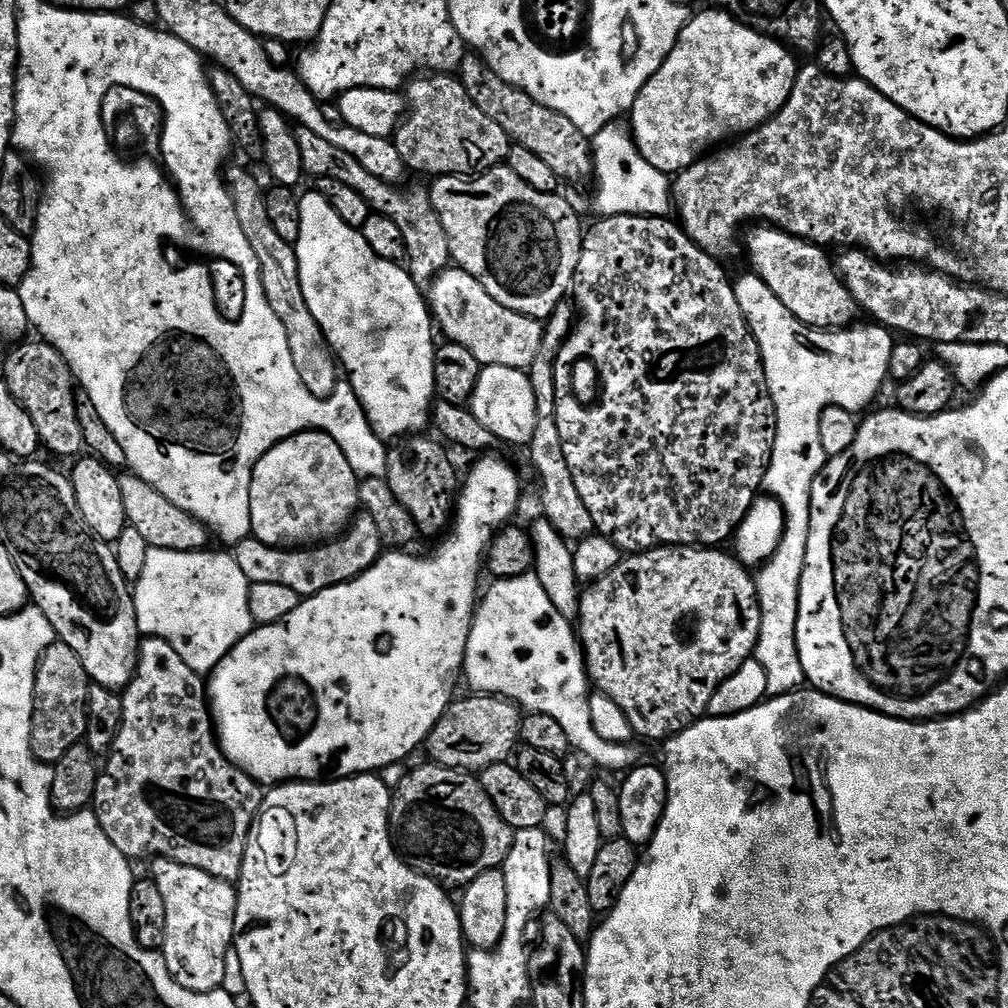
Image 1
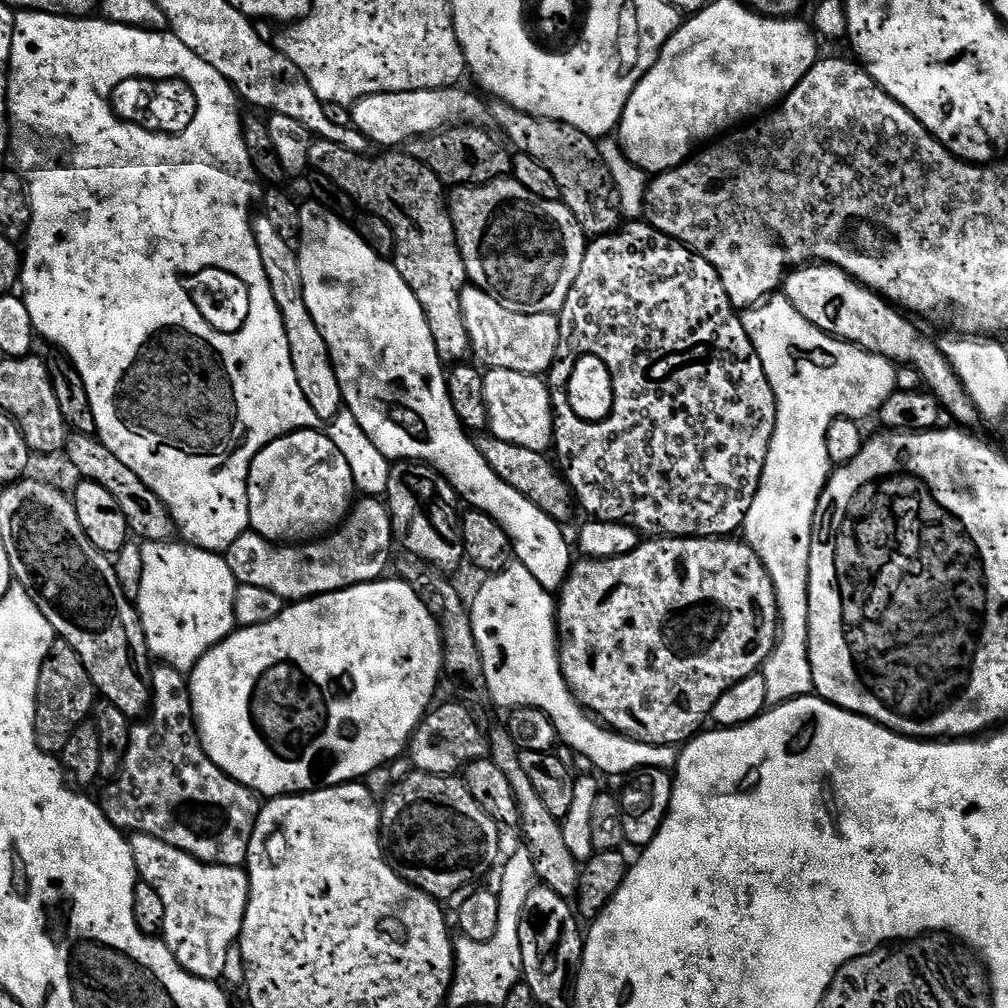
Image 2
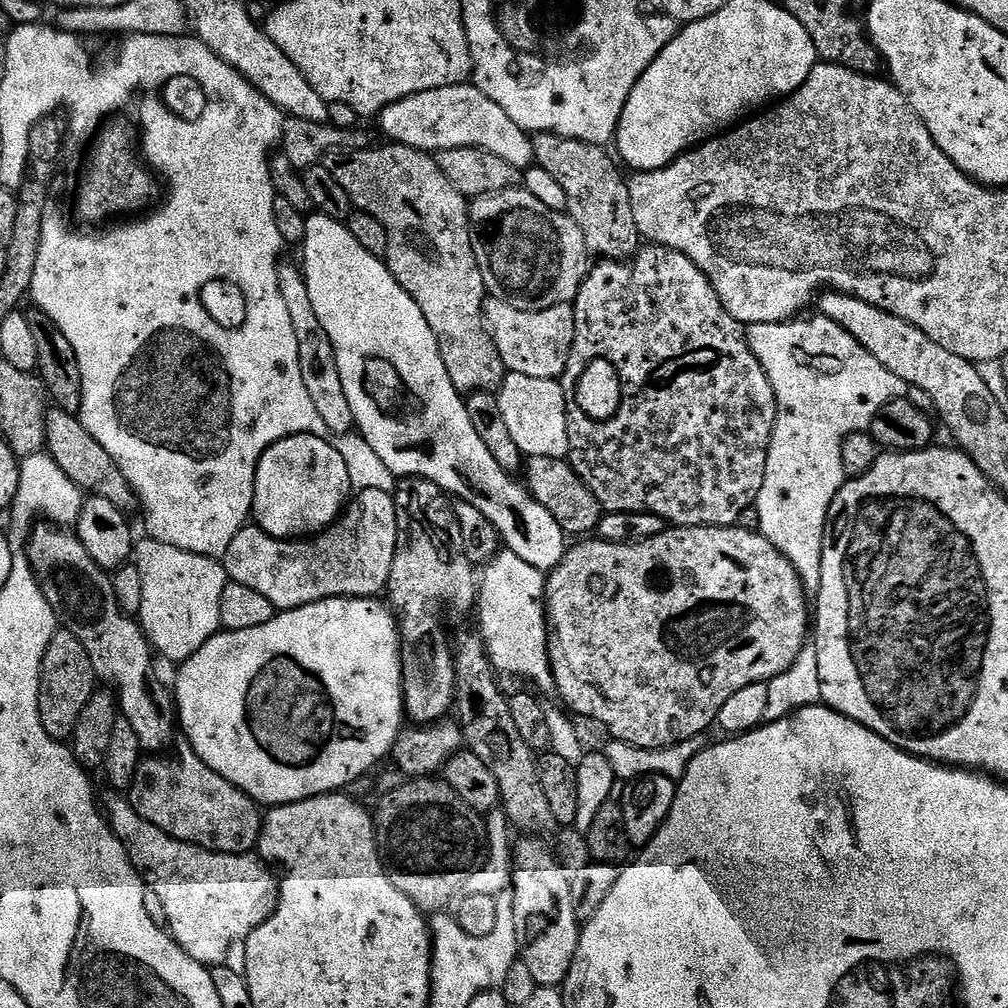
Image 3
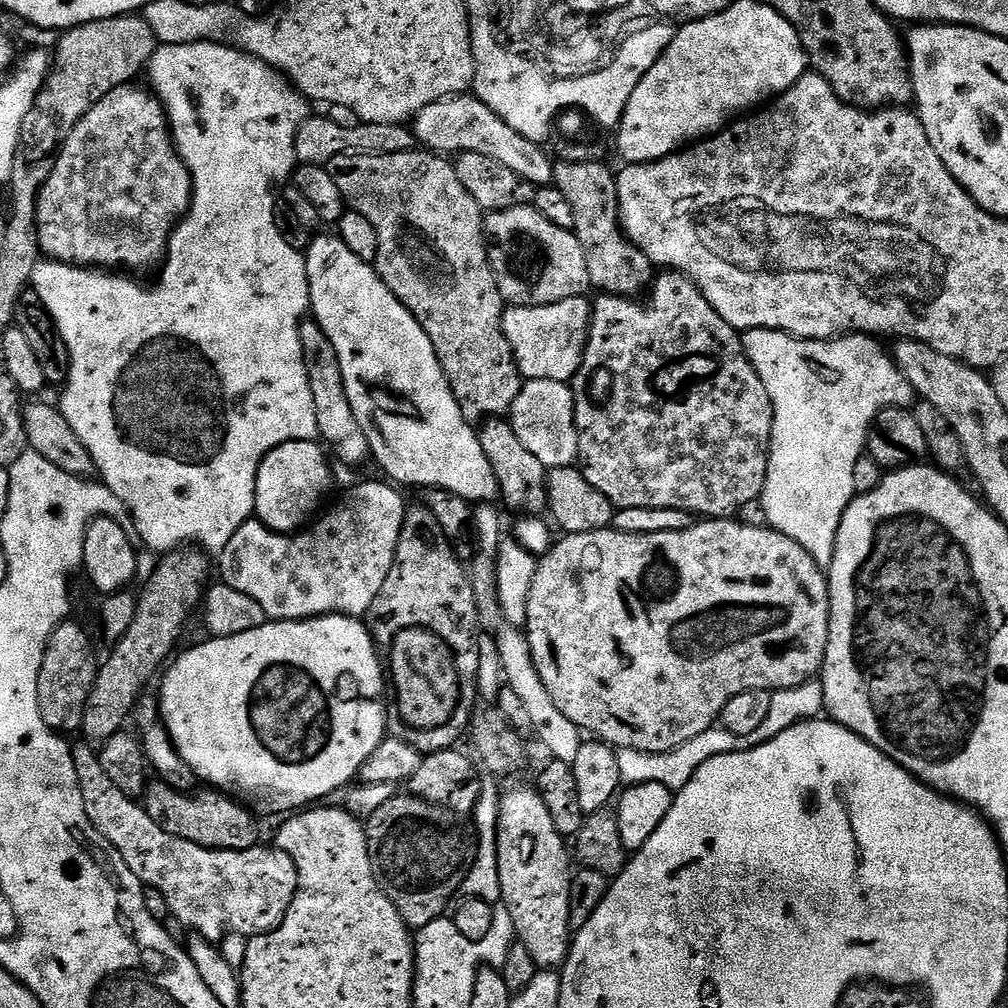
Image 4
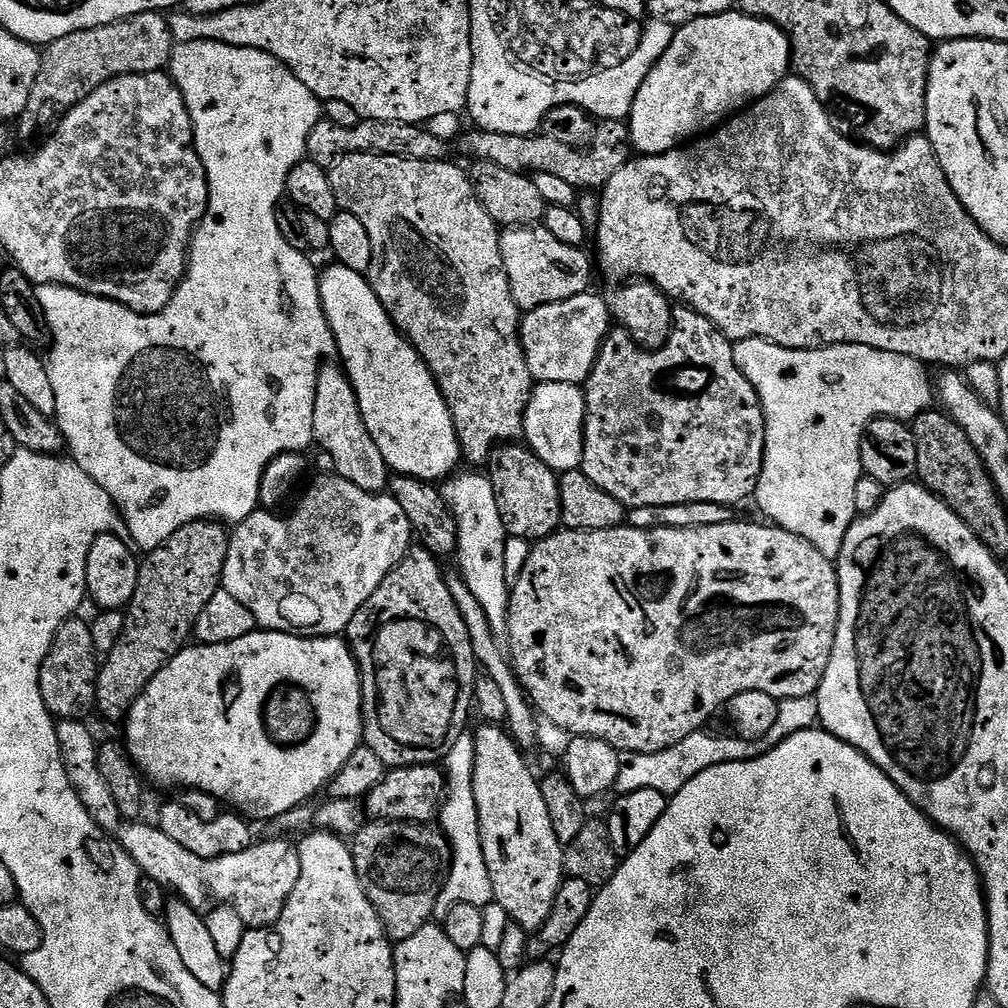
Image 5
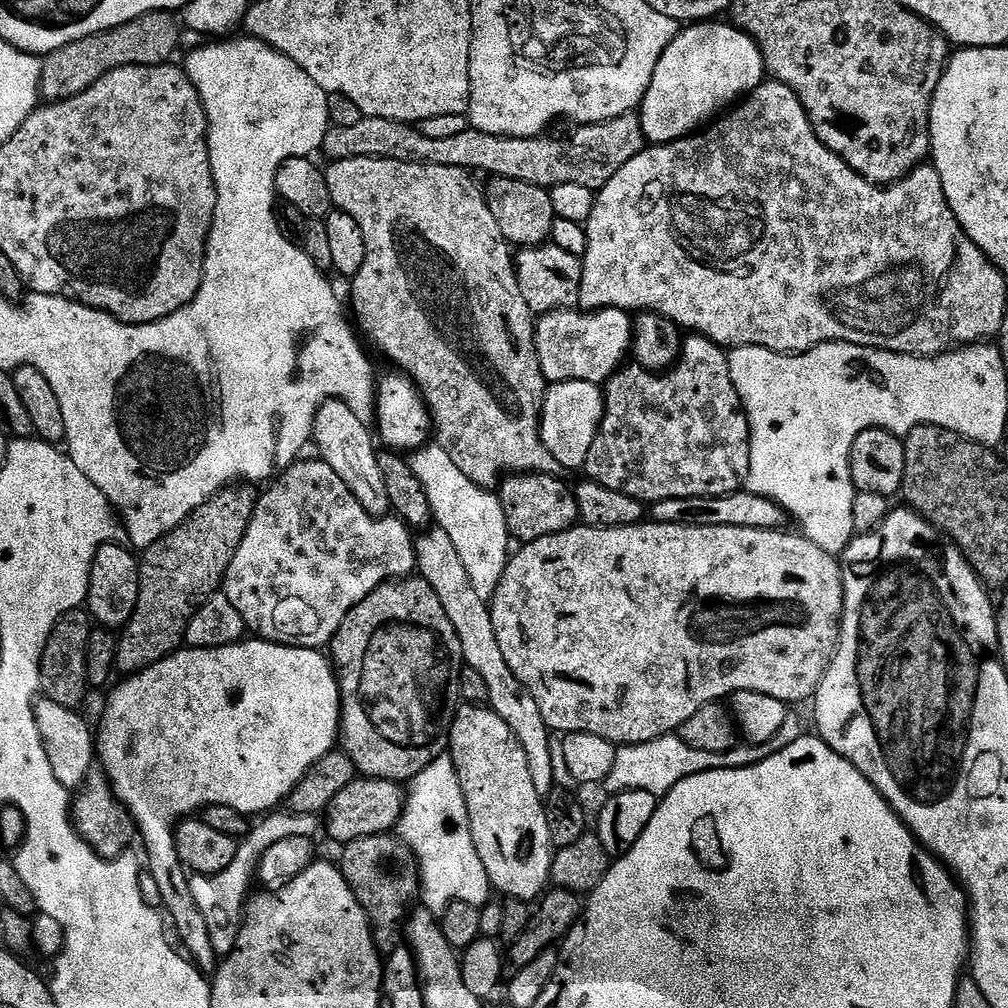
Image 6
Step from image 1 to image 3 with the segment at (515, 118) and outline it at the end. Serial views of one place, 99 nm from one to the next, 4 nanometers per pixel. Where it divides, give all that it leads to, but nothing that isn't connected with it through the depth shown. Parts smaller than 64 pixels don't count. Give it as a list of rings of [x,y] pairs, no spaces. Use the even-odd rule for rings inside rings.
[[[537,132],[532,136],[535,163],[554,178],[566,193],[567,213],[582,230],[582,238],[593,257],[605,260],[632,259],[642,247],[638,222],[634,222],[634,206],[630,206],[630,190],[626,176],[616,169],[617,161],[607,156],[598,144],[587,144],[553,132]]]

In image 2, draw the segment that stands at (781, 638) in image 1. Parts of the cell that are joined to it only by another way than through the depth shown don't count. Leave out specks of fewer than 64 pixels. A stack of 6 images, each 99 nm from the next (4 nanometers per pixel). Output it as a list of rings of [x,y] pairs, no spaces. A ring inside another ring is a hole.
[[[773,294],[768,297],[762,304],[756,305],[754,308],[747,309],[741,315],[740,321],[746,330],[746,334],[750,338],[750,342],[754,346],[754,350],[758,350],[758,358],[762,358],[762,366],[766,370],[766,378],[770,382],[770,386],[776,395],[776,429],[774,430],[774,438],[770,442],[770,450],[766,454],[766,466],[764,473],[760,479],[758,486],[758,494],[754,494],[754,502],[750,506],[750,510],[744,519],[744,527],[742,529],[743,539],[758,554],[758,558],[766,566],[766,570],[770,574],[770,578],[774,582],[774,590],[776,591],[776,601],[780,607],[780,630],[776,637],[776,645],[774,650],[766,658],[762,674],[766,678],[766,698],[769,705],[785,704],[791,700],[797,700],[803,696],[813,695],[814,674],[810,666],[810,598],[808,597],[808,587],[810,586],[810,546],[812,545],[812,530],[816,526],[816,511],[818,510],[818,502],[822,498],[822,490],[826,486],[829,476],[834,471],[834,465],[831,460],[830,451],[827,449],[827,432],[830,430],[831,424],[839,418],[864,422],[867,416],[875,417],[879,413],[880,408],[886,403],[892,393],[896,391],[896,370],[897,365],[893,361],[888,360],[884,356],[878,354],[870,354],[865,348],[854,346],[845,340],[834,338],[830,334],[826,334],[822,330],[818,330],[818,326],[814,326],[810,322],[806,322],[806,318],[802,318],[802,314],[798,314],[798,310],[794,310],[794,306],[787,300],[783,294]]]

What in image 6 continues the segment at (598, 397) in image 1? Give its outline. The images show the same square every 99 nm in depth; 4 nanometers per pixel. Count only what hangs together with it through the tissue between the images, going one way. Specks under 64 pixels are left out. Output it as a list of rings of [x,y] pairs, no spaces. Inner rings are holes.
[[[692,334],[684,341],[684,349],[680,351],[680,359],[671,370],[661,374],[647,372],[639,364],[632,362],[615,372],[612,379],[607,381],[604,393],[604,421],[594,438],[594,446],[590,446],[590,454],[586,465],[587,479],[596,484],[606,486],[606,490],[618,490],[618,494],[630,494],[630,498],[640,500],[646,506],[666,502],[670,498],[718,498],[729,496],[741,491],[747,485],[750,470],[750,442],[752,431],[748,425],[748,415],[744,412],[744,404],[740,401],[738,390],[734,386],[734,378],[730,378],[728,352],[707,340],[705,336]]]

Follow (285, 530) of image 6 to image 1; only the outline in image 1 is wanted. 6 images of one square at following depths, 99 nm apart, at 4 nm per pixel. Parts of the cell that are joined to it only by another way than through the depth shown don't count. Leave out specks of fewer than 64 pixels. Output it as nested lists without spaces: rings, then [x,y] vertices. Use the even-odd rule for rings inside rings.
[[[366,514],[357,515],[339,538],[333,538],[319,546],[308,546],[303,550],[271,548],[261,540],[249,538],[240,541],[234,548],[238,567],[246,574],[251,585],[258,582],[274,582],[277,586],[286,586],[289,590],[294,590],[302,598],[360,576],[381,554],[378,526],[374,518]]]

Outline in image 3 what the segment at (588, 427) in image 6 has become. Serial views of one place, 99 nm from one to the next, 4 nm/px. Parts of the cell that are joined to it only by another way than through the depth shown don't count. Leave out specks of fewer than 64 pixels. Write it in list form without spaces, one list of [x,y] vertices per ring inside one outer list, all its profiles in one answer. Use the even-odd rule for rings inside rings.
[[[508,372],[498,389],[502,418],[514,438],[514,446],[525,457],[565,459],[568,455],[568,415],[564,388],[559,379],[526,378],[526,374]]]

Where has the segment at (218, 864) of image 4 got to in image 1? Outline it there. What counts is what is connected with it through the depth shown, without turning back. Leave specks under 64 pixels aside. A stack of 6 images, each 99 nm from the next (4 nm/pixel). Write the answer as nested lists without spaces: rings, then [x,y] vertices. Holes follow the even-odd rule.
[[[173,860],[151,861],[150,879],[158,886],[162,894],[162,902],[166,906],[166,934],[162,955],[170,974],[178,982],[178,986],[186,986],[186,990],[195,992],[213,992],[215,988],[223,988],[226,974],[226,954],[233,947],[236,931],[236,888],[227,880],[219,880],[206,870],[194,870],[190,866],[182,866]]]

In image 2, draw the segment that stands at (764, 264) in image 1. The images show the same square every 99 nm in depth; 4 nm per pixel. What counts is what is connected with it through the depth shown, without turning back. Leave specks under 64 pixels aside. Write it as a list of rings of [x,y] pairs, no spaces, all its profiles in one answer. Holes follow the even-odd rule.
[[[813,262],[803,268],[789,271],[788,275],[784,277],[782,294],[791,302],[794,310],[798,310],[798,314],[802,314],[802,318],[806,318],[806,322],[818,326],[818,330],[822,330],[839,340],[850,342],[859,348],[865,348],[870,354],[884,356],[897,365],[918,370],[918,374],[922,374],[922,378],[924,379],[924,388],[936,397],[941,409],[947,415],[949,412],[957,420],[953,420],[957,425],[972,426],[968,424],[981,423],[980,412],[975,408],[970,394],[963,388],[958,374],[955,373],[955,370],[951,368],[950,362],[943,356],[943,352],[939,348],[937,341],[933,338],[931,340],[928,336],[923,336],[907,320],[909,317],[901,309],[897,308],[894,304],[888,303],[884,297],[876,292],[872,292],[865,284],[858,283],[850,274],[846,274],[840,268],[835,268],[833,264]]]

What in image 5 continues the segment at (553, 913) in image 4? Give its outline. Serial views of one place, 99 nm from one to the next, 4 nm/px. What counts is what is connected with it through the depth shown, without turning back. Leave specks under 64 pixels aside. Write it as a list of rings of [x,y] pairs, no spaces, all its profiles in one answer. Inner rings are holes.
[[[485,723],[474,733],[476,757],[474,758],[474,802],[478,806],[478,826],[482,838],[482,854],[486,858],[486,870],[490,870],[490,882],[495,903],[506,910],[509,921],[521,924],[529,933],[534,934],[550,918],[554,898],[560,885],[566,879],[564,871],[565,845],[554,834],[554,825],[542,799],[540,780],[528,769],[524,761],[525,753],[519,744],[503,727]]]

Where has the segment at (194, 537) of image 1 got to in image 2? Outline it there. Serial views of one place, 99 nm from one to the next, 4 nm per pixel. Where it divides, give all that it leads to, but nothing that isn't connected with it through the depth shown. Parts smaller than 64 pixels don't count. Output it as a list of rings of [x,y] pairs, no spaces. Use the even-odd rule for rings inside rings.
[[[81,432],[69,435],[66,445],[67,456],[80,480],[98,482],[98,486],[114,494],[118,506],[122,506],[122,514],[126,514],[129,529],[135,535],[137,532],[141,541],[166,543],[173,539],[174,525],[167,506],[160,501],[158,494],[154,494],[154,490],[150,490],[150,486],[146,486],[146,482],[142,482],[142,478],[138,478],[138,474],[134,474],[134,470],[130,470],[130,466],[124,465],[115,454],[110,454],[110,450],[106,450],[100,439]]]

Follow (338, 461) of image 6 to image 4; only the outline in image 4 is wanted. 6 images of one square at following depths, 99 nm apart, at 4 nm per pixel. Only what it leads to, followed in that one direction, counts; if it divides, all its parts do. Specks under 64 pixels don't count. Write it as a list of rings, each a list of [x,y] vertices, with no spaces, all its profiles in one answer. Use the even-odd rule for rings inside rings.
[[[308,318],[301,323],[300,341],[302,358],[310,378],[310,394],[314,394],[314,414],[318,418],[319,439],[327,445],[335,459],[359,466],[364,459],[369,459],[368,439],[366,434],[362,434],[362,426],[358,426],[358,418],[354,418],[354,410],[350,410],[350,398],[346,398],[346,386],[342,382],[342,366],[338,366],[338,354],[315,319]]]

